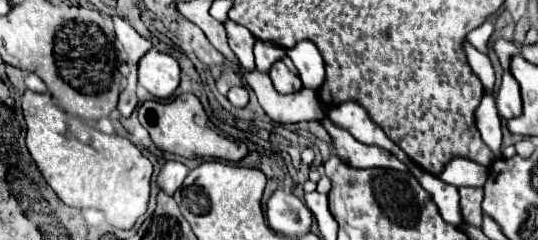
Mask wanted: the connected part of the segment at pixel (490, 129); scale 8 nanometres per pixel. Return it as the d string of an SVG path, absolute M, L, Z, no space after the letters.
M491 88L485 90L485 96L475 112L475 122L481 132L483 142L495 152L495 156L501 156L501 118L495 108L495 100L491 94Z

